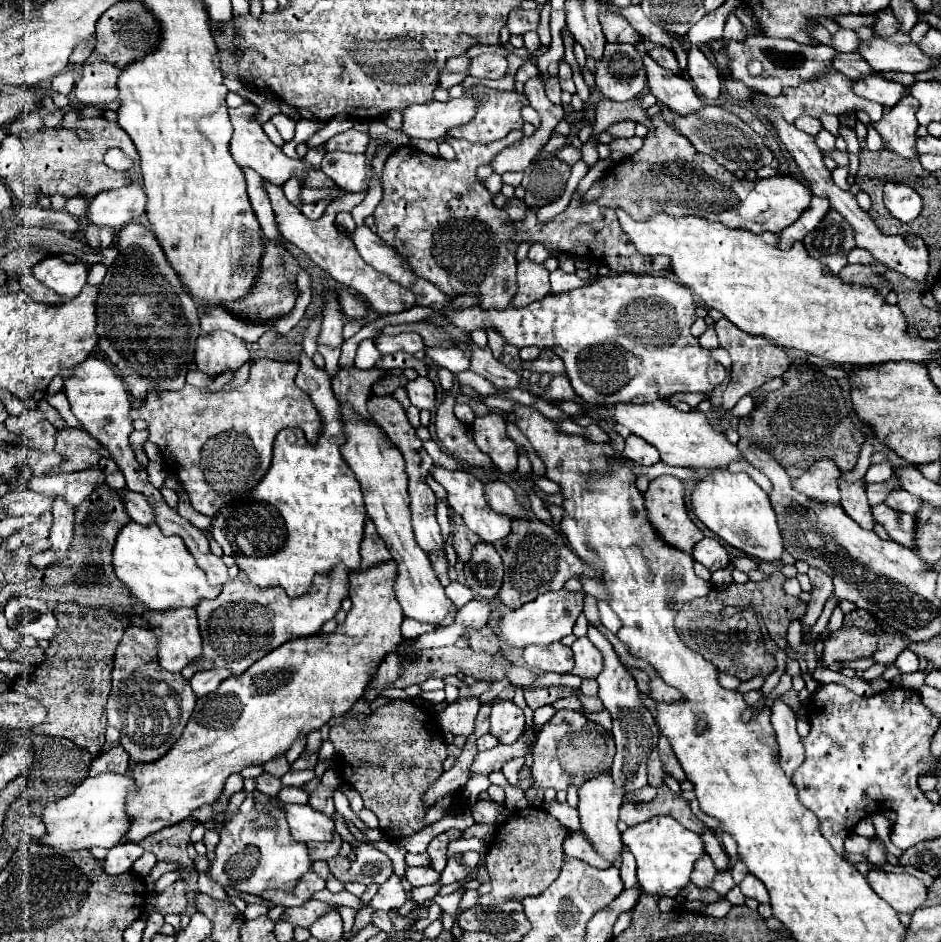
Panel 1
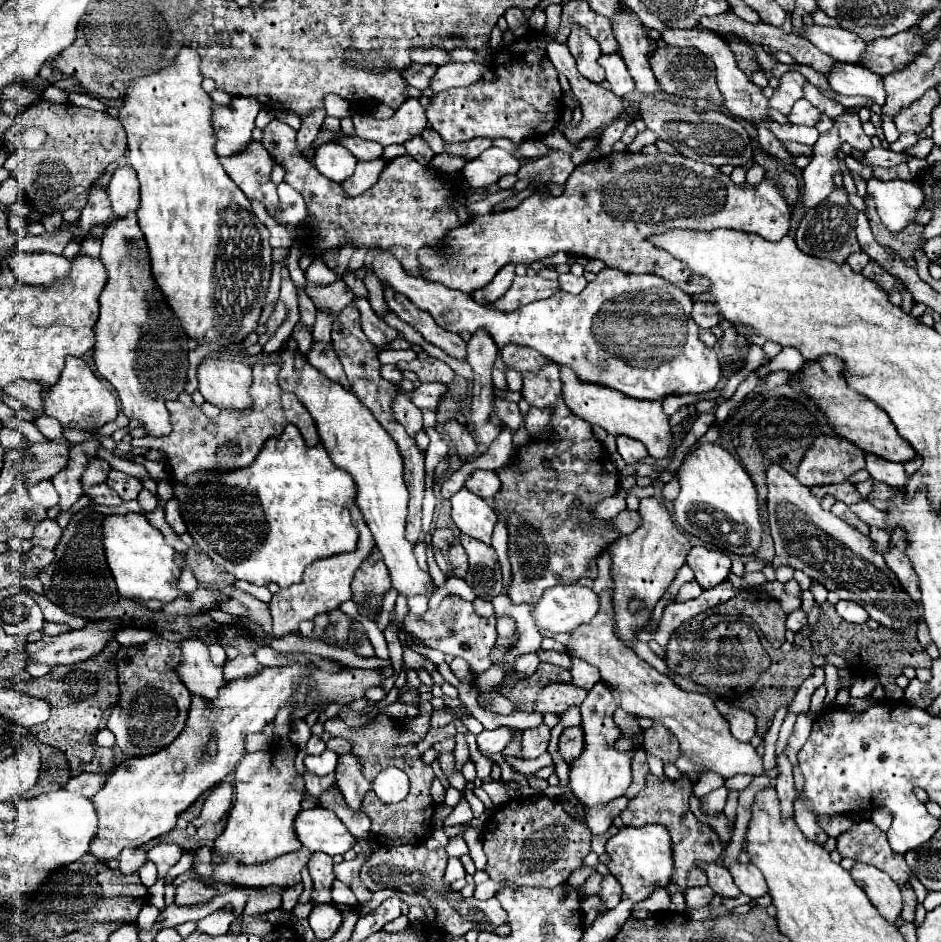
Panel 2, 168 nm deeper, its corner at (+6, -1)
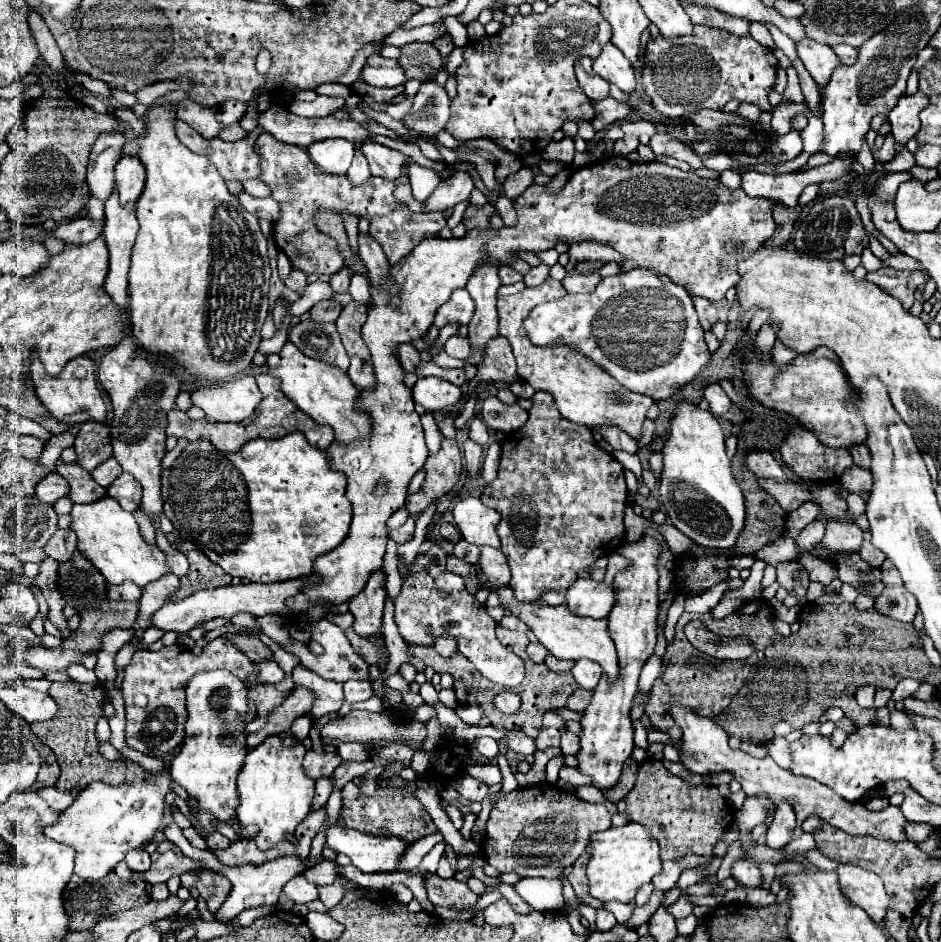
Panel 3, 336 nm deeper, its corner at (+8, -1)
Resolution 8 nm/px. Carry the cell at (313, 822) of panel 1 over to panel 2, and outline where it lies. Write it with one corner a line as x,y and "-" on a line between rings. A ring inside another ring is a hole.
325,808
301,810
295,818
295,834
305,848
329,856
345,854
355,844
355,836

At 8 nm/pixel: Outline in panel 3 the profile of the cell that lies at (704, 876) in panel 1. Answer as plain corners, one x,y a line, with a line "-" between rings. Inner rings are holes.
647,758
643,764
639,764
637,782
635,782
633,790
627,794
625,800
627,800
625,814
633,822
639,822
639,824
647,826
651,830
651,836
655,838
655,842
661,846
661,860
675,860
683,854
713,854
713,848
715,848
717,840
725,832
725,824
727,824
725,818
733,818
733,812
731,812
729,804
721,798
721,794
715,786
709,786
709,784
693,786
693,784
681,780
679,776
671,774
663,766
663,762
653,760
653,758

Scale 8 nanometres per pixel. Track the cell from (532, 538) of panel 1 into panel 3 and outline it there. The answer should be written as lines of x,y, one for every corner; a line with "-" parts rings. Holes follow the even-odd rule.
535,392
535,396
531,398
533,400
533,408
529,410
529,420
525,422
525,426
521,426
519,430
507,434
507,438
503,440
501,444
501,462
499,462
499,474
495,478
495,482
483,490
483,504
489,506
489,508
495,508
501,512
501,522
497,526
497,534
499,534
499,540
501,540
501,550
503,554
507,556
507,562
511,566
511,572
513,572
513,578
511,578
511,588
515,590
515,596
519,600
535,600
539,598
539,594
545,594
549,590
555,590
555,592
565,592
567,586
571,586
571,582
577,580
577,574
587,570
597,558
601,558
603,554
609,556
613,554
623,542
625,542
625,526
623,526
623,516
625,516
625,504
627,504
627,486
625,486
625,476
623,476
623,466
611,456
607,454
605,450
601,450
593,438
593,430
587,428
587,426
581,426
581,424
575,424
575,422
569,422
565,420
555,402
553,402
553,396
549,392

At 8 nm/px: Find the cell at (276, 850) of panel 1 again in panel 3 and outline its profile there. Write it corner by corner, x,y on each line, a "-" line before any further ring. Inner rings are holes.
283,732
265,738
257,748
247,754
245,766
237,778
237,788
241,794
241,806
237,810
239,824
255,824
261,832
255,842
261,850
273,848
277,842
285,840
311,812
311,802
315,794
313,778
307,778
303,770
305,746
293,736
293,732

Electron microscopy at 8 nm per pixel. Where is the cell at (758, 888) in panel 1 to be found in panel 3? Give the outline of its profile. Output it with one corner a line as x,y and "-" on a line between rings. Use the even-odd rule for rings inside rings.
735,862
731,874
733,874
733,878
737,878
741,884
745,884
749,888
759,888
763,884
761,870
751,862

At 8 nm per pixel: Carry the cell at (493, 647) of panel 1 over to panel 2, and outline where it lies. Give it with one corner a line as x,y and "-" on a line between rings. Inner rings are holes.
457,594
447,596
441,606
433,612
425,612
423,616
415,616
413,612
407,614
405,618
405,628
413,634
413,638
423,640
425,646
437,648
441,652
447,652
451,656
459,656
463,660
467,660
471,664
471,676
477,678
481,676
489,666
489,654
495,646
497,640
497,632
495,632
495,618
481,618
475,614
473,604
461,600

